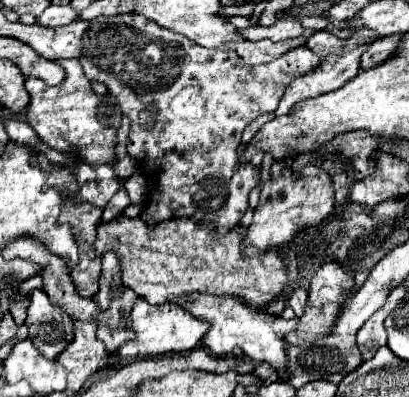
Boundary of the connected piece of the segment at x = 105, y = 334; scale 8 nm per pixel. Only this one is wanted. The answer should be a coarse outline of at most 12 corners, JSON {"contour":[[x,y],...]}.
{"contour":[[98,328],[98,340],[114,354],[124,342],[130,342],[130,330]]}

